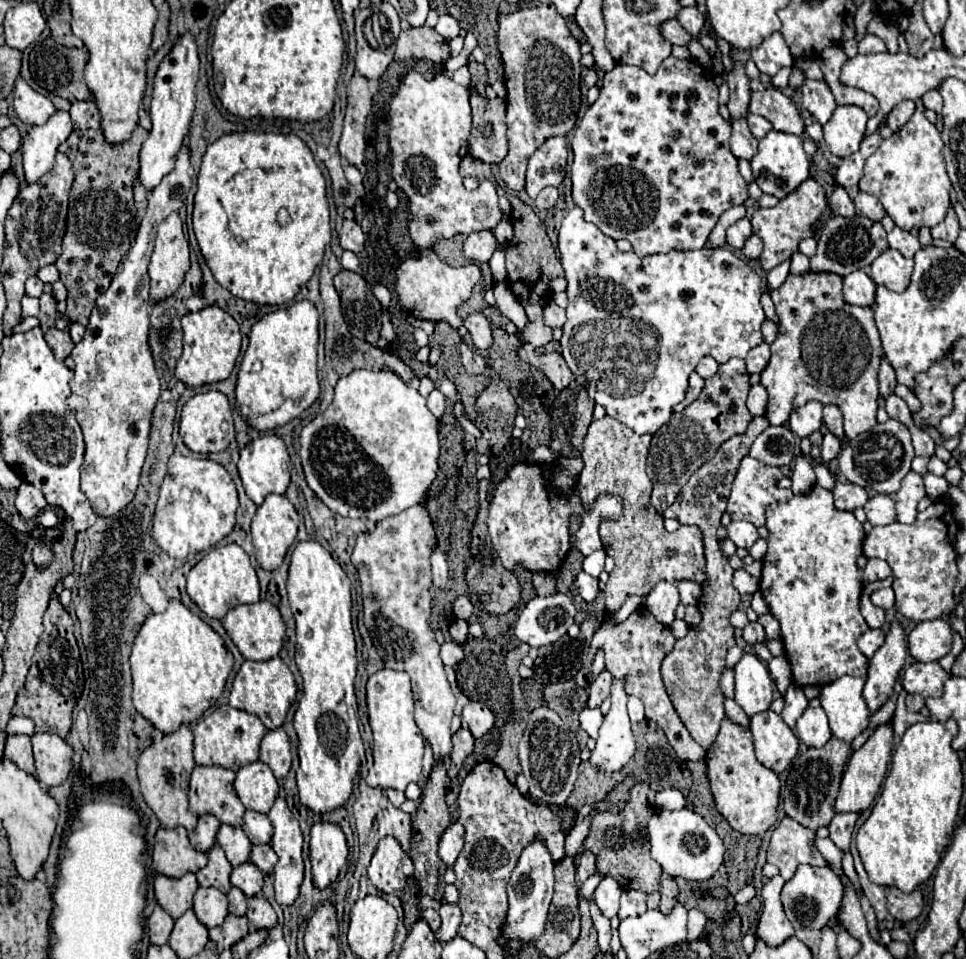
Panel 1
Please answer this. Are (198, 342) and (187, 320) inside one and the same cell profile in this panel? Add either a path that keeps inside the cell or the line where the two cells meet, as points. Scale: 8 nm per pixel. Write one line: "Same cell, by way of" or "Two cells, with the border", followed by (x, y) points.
Same cell, by way of (199, 341)

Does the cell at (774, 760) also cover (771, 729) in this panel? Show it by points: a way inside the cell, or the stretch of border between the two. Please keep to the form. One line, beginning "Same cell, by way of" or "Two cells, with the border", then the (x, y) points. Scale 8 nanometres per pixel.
Same cell, by way of (772, 745)

